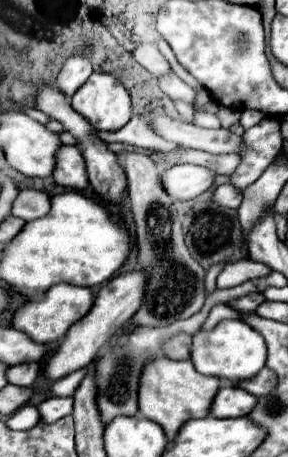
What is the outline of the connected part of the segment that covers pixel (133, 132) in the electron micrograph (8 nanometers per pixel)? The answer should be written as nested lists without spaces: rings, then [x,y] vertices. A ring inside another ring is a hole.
[[[133,116],[131,122],[127,126],[123,126],[117,132],[95,131],[97,138],[105,140],[105,142],[127,142],[127,144],[135,144],[135,146],[143,146],[143,148],[153,148],[153,150],[161,150],[163,152],[171,152],[182,148],[173,142],[165,142],[163,138],[159,138],[157,134],[153,134],[153,130],[143,122],[141,116]]]

